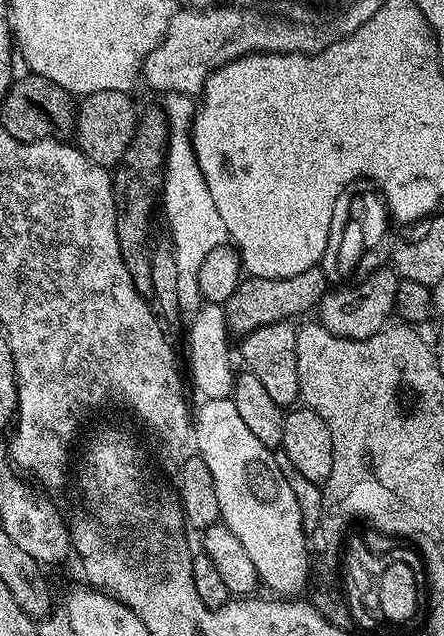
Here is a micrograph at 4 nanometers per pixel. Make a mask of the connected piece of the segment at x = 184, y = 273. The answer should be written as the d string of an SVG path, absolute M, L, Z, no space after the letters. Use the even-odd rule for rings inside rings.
M170 93L162 101L169 123L162 199L164 197L164 213L168 216L167 236L170 238L178 267L178 303L185 314L191 315L202 304L198 285L199 268L210 251L223 246L229 240L229 235L226 223L222 223L222 215L218 215L218 207L214 207L210 187L206 187L206 179L196 162L196 152L188 149L188 141L184 141L184 137L188 137L188 113L196 113L198 108L198 105L188 105L188 96L187 93ZM180 141L184 141L184 145L180 145Z

